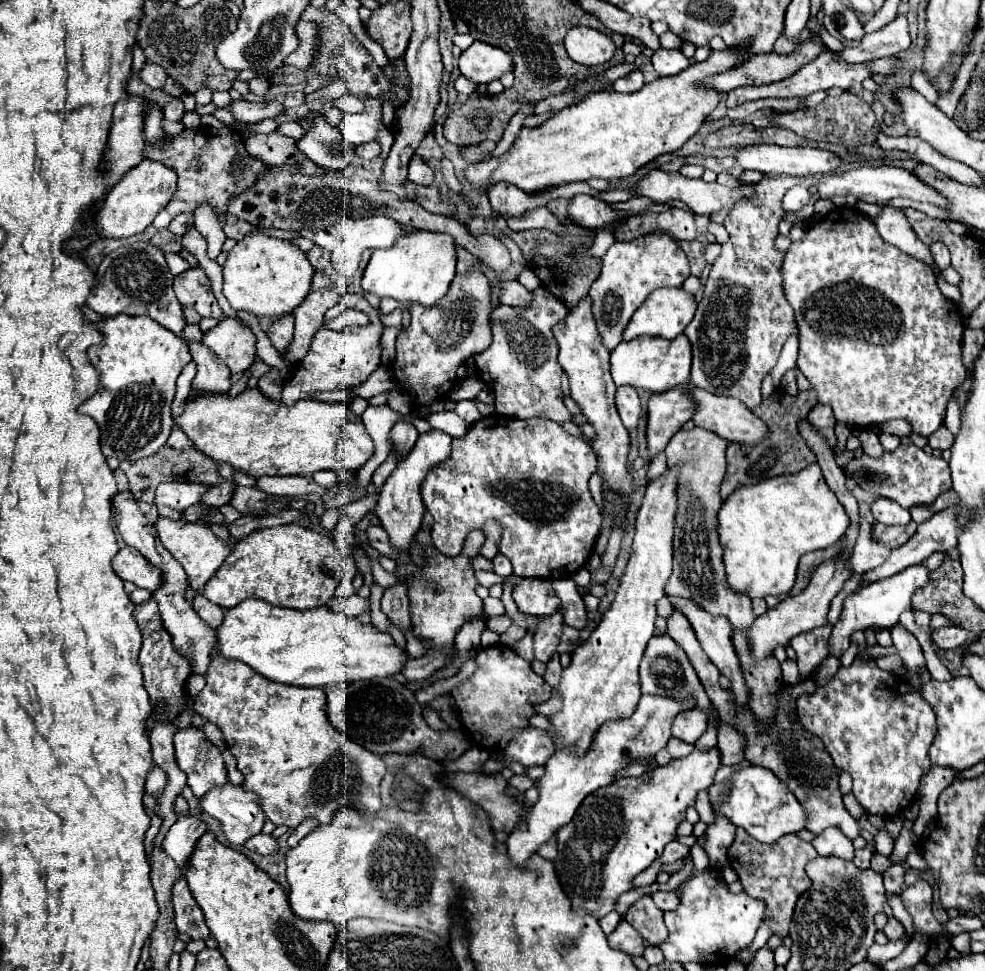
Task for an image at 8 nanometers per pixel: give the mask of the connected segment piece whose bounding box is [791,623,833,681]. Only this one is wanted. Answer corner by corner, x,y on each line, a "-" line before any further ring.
828,623
821,628
797,634
791,640
791,646
797,652
797,666
801,672
801,681
808,679
813,668
817,668
823,662
823,658
829,654
827,652
827,638
829,638
832,629
833,625

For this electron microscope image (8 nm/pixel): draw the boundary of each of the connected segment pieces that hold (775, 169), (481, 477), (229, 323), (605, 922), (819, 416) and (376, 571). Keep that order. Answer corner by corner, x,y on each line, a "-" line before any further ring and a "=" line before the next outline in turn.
749,144
739,148
735,154
735,164
739,164
743,170
759,170
761,174
787,174
787,176
817,176
817,174
829,174
831,170
839,168
841,158
835,152
823,150
823,148
811,148
811,146
775,146
775,144
=
499,414
481,418
469,426
463,438
453,440
449,460
435,466
421,486
423,504
435,518
431,530
433,544
441,554
455,556
463,548
469,532
483,530
487,520
495,520
503,526
499,552
511,560
517,576
545,580
573,578
593,554
603,522
601,510
589,490
589,478
595,474
595,470
597,456
589,442
567,434
557,422
541,418
515,420
=
223,318
213,330
203,334
203,346
223,358
231,374
241,374
255,362
255,342
255,334
233,318
=
611,912
611,914
607,914
607,916
603,916
603,918
599,920
599,924
601,924
601,928
603,928
603,932
605,932
607,936
617,928
619,922
621,922
621,916
619,916
617,912
=
817,404
811,412
809,412
809,422
815,426
815,428
835,428
837,420
833,418
833,410
831,406
827,404
=
369,556
369,564
371,564
371,571
373,574
374,582
379,584
381,587
388,588
399,582
398,578
394,574
390,574
385,571
380,563

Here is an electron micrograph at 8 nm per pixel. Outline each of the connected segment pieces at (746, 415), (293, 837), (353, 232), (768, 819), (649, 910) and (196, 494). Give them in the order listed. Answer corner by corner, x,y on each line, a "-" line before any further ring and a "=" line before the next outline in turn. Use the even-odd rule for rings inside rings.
693,388
691,390
691,396
699,402
699,408
693,416
693,422
695,426
699,428
705,428
705,430
711,430
713,434
729,440
729,442
739,442
743,446
755,446
759,444
763,438
767,438
767,424
763,420
759,420
747,406
743,406
739,400
735,398
727,398
727,396
715,396
707,390
701,390
701,388
=
308,818
304,820
290,835
287,840
287,843
290,848
294,848
297,846
299,841
305,837
305,835
309,834
314,828
319,825
319,822
313,818
=
371,216
371,218
361,218
361,220
351,220
351,218
343,218
339,224
335,226
329,226
325,230
301,230
301,232
293,232
293,234
287,234
289,238
291,236
305,236
309,238
311,242
315,242
317,246
325,248
331,252
331,260
333,260
333,266
341,272
341,276
345,278
351,278
353,272
357,272
357,266
359,266
359,256
363,250
371,248
371,250
377,250
377,248
391,248
401,236
405,236
407,232
391,218
385,218
385,216
=
747,766
743,770
737,770
725,782
713,784
709,788
709,798
713,812
725,816
735,826
743,826
745,832
759,842
775,842
783,834
793,834
805,828
805,810
801,808
797,798
771,770
759,766
-
725,788
727,794
723,798
=
650,895
639,898
625,914
625,920
651,944
659,946
667,938
667,928
663,924
663,912
653,904
=
163,482
155,490
155,506
185,510
187,506
197,504
209,488
211,486
203,486
201,482

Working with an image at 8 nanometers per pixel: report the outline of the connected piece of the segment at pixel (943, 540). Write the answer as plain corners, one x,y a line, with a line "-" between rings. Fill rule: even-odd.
945,508
945,510
937,512
937,514
933,514
933,516
931,516
929,520
925,520
923,524
919,524
915,536
913,536
905,546
895,548
883,566
879,566
879,568
869,570
867,574
863,574
861,586
869,584
869,582
875,582
875,580
881,580
881,578
895,576
897,572
909,568
909,566
913,566
913,564
921,564
921,562
925,562
933,552
939,552
939,550
945,552
945,550
949,550
949,548
955,548
955,546
957,546
957,530
959,530
957,520
955,520
955,514
957,514
955,508

